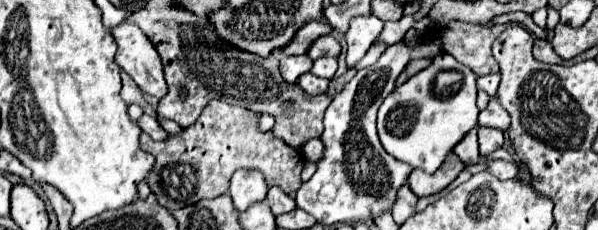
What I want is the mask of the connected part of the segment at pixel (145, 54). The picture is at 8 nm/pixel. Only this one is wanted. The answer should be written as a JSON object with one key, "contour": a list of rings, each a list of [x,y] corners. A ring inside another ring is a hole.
{"contour":[[[124,22],[112,30],[112,36],[118,44],[116,62],[122,70],[132,76],[142,92],[162,98],[168,92],[162,62],[144,32],[138,26]]]}

